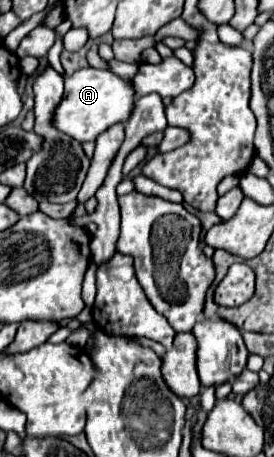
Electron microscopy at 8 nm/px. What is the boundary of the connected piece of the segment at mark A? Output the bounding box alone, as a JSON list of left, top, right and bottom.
[54,67,136,141]

